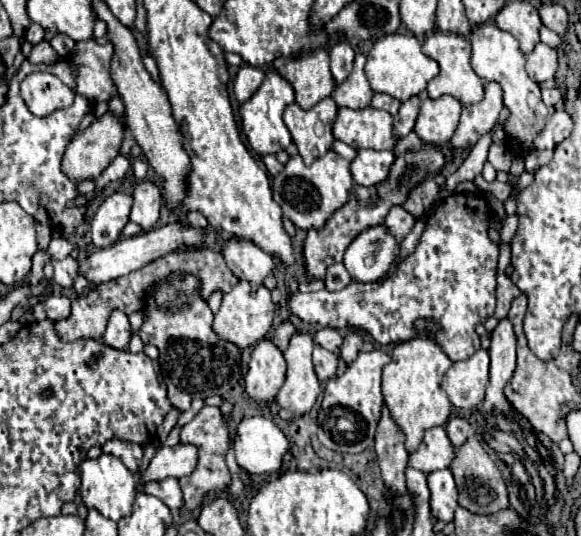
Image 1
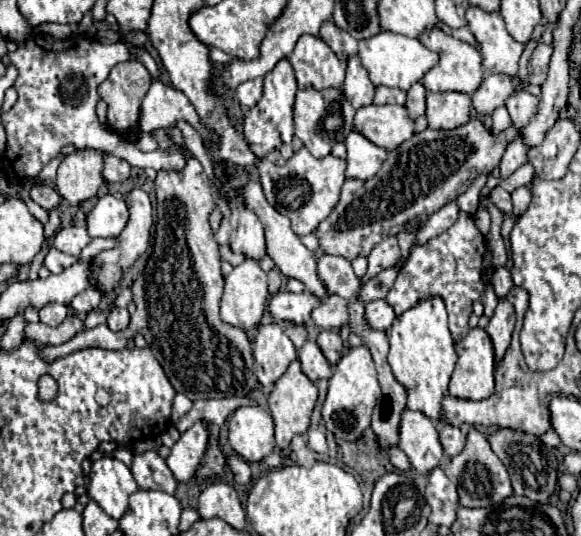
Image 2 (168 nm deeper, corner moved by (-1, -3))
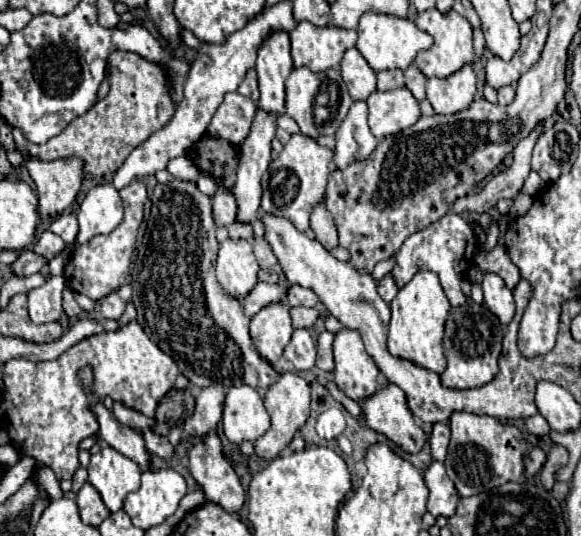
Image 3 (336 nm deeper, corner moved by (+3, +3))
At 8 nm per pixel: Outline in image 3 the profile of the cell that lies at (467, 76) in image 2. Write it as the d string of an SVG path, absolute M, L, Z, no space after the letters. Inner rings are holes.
M430 9L424 13L418 13L414 19L416 27L430 33L434 37L434 45L428 51L418 53L414 65L430 79L430 77L450 77L456 71L460 71L464 65L472 65L474 55L474 43L472 43L472 25L460 17L458 13L440 13L438 9Z

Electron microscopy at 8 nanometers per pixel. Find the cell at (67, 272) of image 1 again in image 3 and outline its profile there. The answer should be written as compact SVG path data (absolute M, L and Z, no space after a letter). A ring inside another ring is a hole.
M44 231L44 233L40 235L40 239L36 241L36 245L32 247L32 251L38 253L38 255L42 255L46 261L50 261L50 259L54 259L58 253L62 253L64 247L66 247L66 243L64 243L60 237L56 237L56 235L50 233L50 231Z

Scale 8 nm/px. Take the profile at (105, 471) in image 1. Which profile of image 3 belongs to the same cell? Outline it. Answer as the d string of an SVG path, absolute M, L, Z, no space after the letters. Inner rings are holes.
M102 447L88 465L88 483L96 487L112 513L120 511L124 497L140 487L140 475L138 465L112 447Z

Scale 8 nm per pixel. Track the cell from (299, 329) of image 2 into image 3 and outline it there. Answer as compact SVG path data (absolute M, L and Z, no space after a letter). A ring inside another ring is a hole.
M292 307L290 309L290 317L292 317L292 327L300 329L300 327L312 327L318 319L318 311L316 309L308 309L308 307Z

